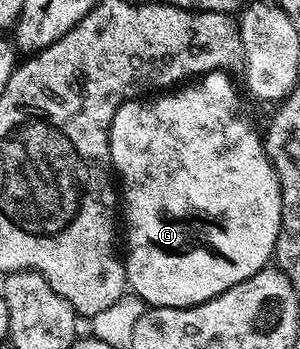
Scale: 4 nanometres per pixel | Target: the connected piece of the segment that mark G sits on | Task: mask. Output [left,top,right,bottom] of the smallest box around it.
[108,71,280,309]

